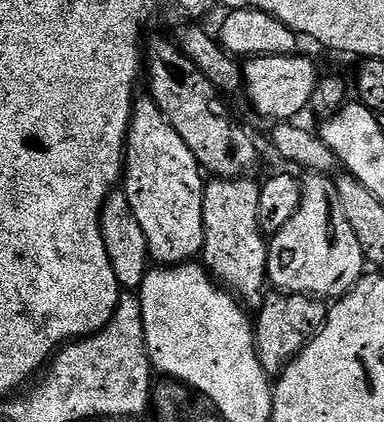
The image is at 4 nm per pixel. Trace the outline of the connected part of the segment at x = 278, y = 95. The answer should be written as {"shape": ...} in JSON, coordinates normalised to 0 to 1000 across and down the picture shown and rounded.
{"shape":[[[685,128],[659,133],[635,149],[633,173],[638,180],[638,201],[633,206],[635,230],[648,230],[648,242],[690,280],[711,280],[714,291],[753,289],[771,270],[784,270],[799,261],[810,227],[826,206],[831,168],[826,156],[805,137],[773,137],[747,128]]]}

